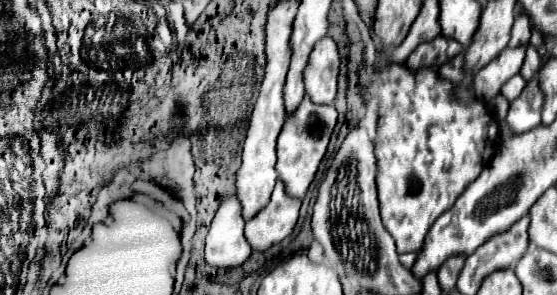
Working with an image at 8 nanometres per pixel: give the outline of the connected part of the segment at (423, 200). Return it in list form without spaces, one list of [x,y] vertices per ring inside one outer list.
[[[389,65],[385,69],[379,69],[371,75],[371,81],[365,85],[365,99],[371,99],[371,95],[379,97],[379,123],[377,123],[377,145],[375,145],[375,155],[379,159],[379,203],[381,203],[381,217],[383,217],[383,225],[385,229],[391,233],[391,237],[397,243],[397,253],[417,253],[423,247],[423,239],[427,235],[427,229],[431,229],[431,225],[435,223],[435,219],[445,213],[447,209],[451,209],[451,205],[455,203],[455,199],[467,189],[467,185],[477,179],[477,175],[483,171],[483,167],[491,161],[491,157],[495,155],[495,147],[499,147],[499,127],[497,121],[493,119],[493,115],[489,113],[487,105],[481,101],[475,101],[471,105],[463,105],[459,101],[455,101],[453,97],[453,89],[455,85],[449,81],[443,81],[437,75],[437,67],[429,67],[429,69],[421,69],[421,71],[409,71],[405,65]]]

